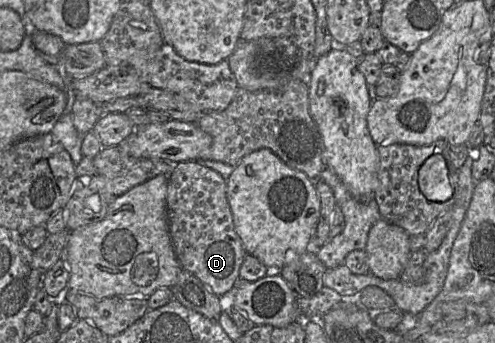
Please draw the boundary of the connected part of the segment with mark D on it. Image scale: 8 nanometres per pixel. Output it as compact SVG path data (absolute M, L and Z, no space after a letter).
M195 161L177 163L168 175L165 206L170 239L181 267L195 275L218 297L230 291L240 281L239 269L248 253L234 229L226 181L216 171Z

